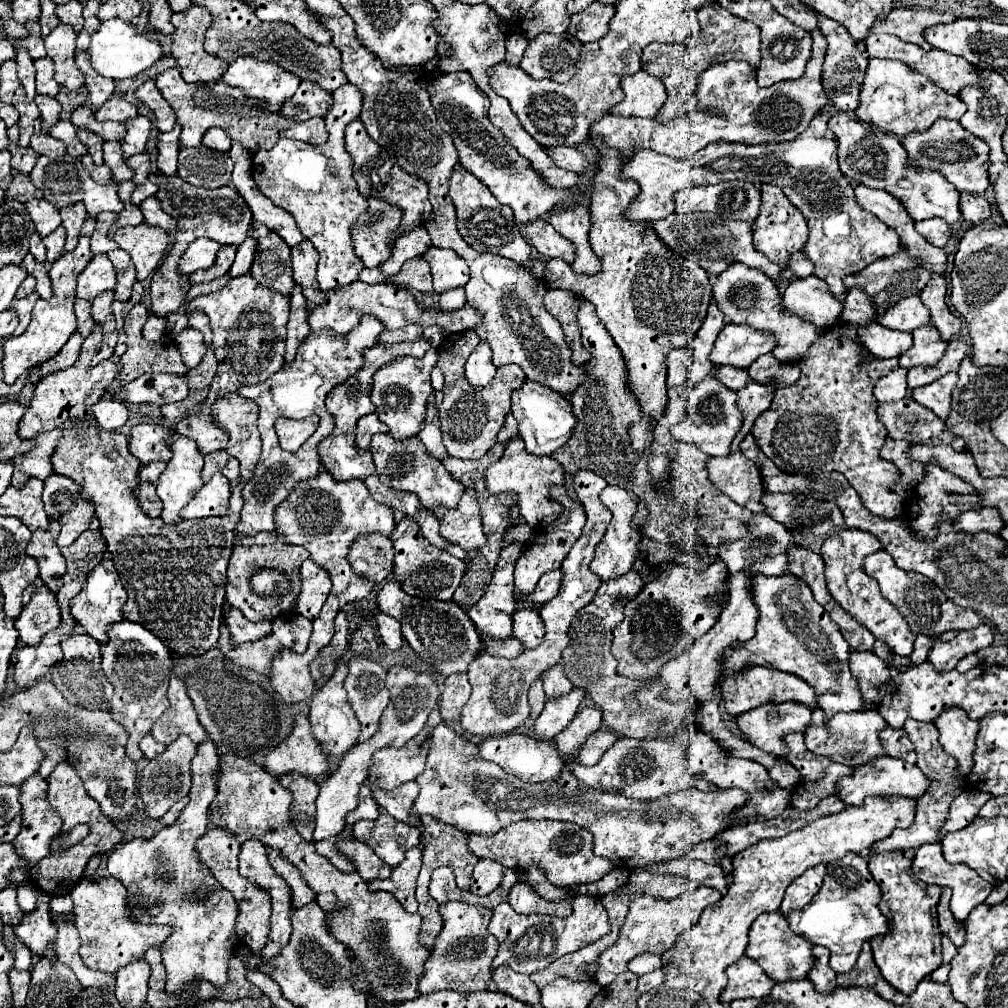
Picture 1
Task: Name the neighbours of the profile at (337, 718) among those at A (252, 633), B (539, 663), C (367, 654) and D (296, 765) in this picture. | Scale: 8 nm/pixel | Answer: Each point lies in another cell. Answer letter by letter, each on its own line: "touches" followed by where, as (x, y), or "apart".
A: apart
B: apart
C: touches (350, 703)
D: touches (314, 737)

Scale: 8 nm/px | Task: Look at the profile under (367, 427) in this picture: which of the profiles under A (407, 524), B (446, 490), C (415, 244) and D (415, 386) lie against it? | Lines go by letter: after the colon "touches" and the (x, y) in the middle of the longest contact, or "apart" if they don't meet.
A: apart
B: touches (374, 434)
C: apart
D: touches (382, 421)

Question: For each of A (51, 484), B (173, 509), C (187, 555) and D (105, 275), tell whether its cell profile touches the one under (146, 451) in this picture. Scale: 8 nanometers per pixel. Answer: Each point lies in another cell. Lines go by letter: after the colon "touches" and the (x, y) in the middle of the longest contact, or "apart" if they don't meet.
A: apart
B: touches (170, 447)
C: touches (132, 454)
D: apart

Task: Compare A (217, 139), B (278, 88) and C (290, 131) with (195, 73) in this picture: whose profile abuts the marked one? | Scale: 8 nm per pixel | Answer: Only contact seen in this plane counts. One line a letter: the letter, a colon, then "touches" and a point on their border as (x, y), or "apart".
A: apart
B: touches (225, 71)
C: touches (195, 81)

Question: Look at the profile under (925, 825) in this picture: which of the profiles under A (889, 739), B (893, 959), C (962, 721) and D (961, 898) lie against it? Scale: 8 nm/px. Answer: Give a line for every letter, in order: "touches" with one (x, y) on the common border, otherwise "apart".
A: touches (912, 743)
B: touches (890, 851)
C: touches (948, 753)
D: touches (926, 842)

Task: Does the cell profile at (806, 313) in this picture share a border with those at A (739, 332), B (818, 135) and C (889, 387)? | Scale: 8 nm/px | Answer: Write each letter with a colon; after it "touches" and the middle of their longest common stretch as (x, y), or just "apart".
A: apart
B: touches (828, 288)
C: apart

